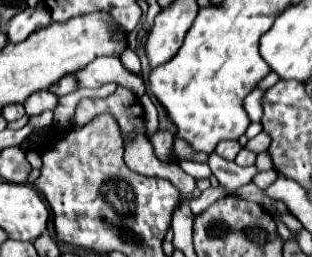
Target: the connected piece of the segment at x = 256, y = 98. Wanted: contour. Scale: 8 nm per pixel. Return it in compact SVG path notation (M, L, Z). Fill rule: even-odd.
M254 89L252 93L248 93L248 97L244 99L244 109L250 117L250 121L260 121L262 119L262 93L260 89Z

